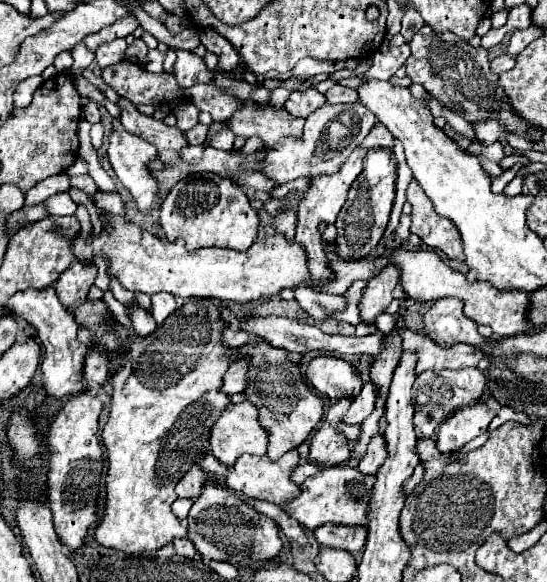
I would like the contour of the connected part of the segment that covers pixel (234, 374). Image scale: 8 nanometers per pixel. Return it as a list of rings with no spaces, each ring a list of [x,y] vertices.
[[[239,359],[237,363],[233,361],[223,377],[223,393],[227,395],[235,395],[235,393],[241,393],[245,389],[245,379],[247,379],[247,367],[249,367],[249,361],[247,359]]]

